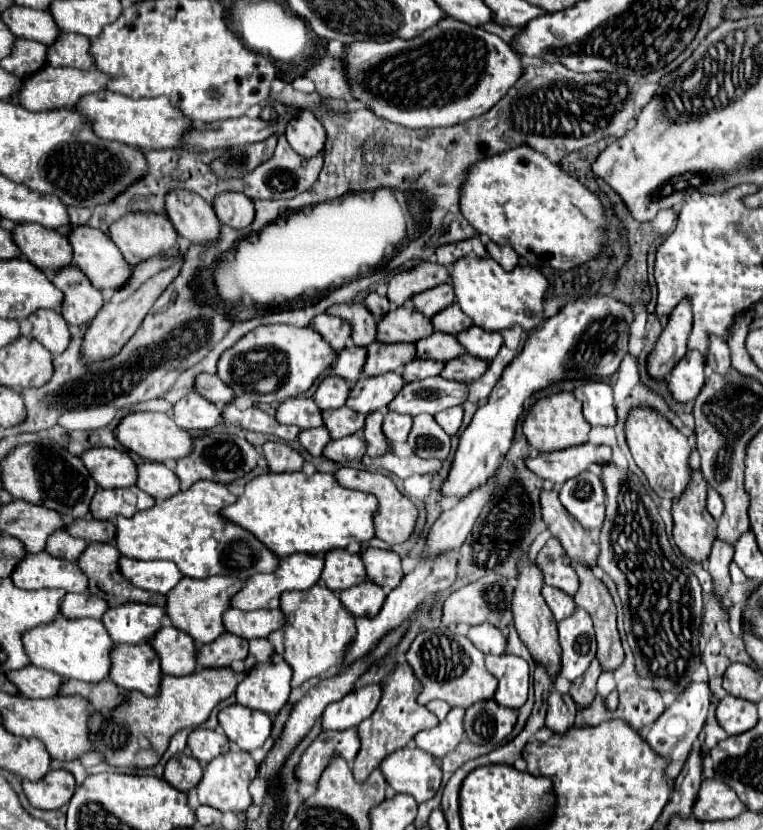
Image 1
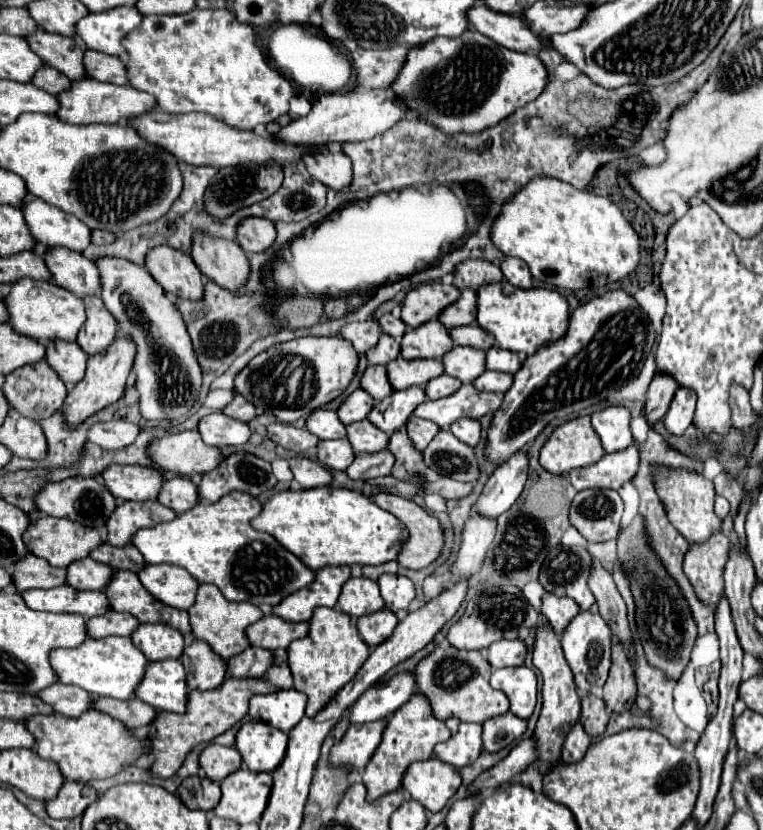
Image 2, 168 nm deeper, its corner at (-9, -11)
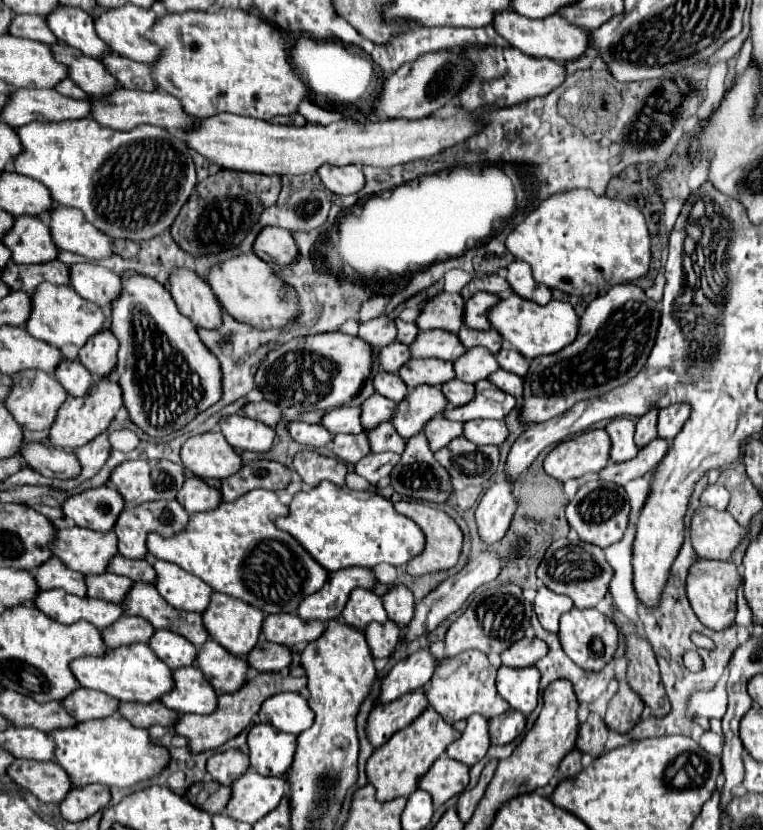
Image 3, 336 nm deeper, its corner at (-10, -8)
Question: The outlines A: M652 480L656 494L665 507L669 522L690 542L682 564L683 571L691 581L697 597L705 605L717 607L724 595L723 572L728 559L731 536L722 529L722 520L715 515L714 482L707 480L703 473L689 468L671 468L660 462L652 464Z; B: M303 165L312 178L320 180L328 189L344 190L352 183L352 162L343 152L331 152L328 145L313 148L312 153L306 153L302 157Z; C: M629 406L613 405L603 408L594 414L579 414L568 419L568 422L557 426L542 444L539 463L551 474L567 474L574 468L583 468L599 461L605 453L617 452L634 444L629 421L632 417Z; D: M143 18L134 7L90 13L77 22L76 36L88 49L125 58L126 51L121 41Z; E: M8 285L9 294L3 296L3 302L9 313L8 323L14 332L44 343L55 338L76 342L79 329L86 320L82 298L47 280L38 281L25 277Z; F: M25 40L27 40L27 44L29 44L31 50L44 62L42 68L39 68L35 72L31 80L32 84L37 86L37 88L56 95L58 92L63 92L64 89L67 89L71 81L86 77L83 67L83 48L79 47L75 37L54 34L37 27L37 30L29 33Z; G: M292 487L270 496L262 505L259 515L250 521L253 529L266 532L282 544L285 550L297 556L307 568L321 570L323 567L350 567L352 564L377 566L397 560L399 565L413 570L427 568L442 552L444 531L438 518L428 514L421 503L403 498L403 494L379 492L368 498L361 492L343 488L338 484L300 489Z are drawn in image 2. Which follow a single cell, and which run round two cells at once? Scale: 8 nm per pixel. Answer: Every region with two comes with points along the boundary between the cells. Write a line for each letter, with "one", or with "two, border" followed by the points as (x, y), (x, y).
A: two, border (722, 530), (715, 531), (701, 543), (693, 542), (690, 544)
B: one
C: two, border (590, 416), (592, 428), (605, 452)
D: one
E: one
F: two, border (43, 63), (48, 63), (55, 67), (71, 80)
G: two, border (369, 499), (392, 513), (406, 528), (407, 536), (396, 553), (396, 559)

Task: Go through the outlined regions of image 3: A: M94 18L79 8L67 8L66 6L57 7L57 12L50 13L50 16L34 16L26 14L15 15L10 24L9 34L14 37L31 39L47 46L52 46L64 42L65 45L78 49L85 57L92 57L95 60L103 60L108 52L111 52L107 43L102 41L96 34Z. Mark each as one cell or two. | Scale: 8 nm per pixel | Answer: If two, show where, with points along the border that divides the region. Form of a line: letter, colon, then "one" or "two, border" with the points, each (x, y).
A: two, border (47, 17), (46, 22), (49, 28), (60, 42)

